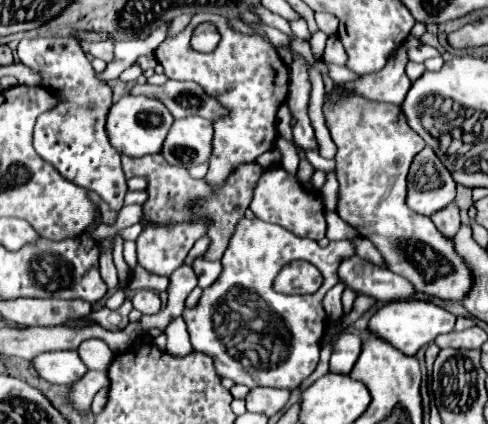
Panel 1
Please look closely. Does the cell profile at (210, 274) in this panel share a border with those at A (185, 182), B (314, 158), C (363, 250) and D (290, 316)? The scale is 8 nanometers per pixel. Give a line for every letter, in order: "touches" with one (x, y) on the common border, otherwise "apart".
A: touches (210, 259)
B: apart
C: apart
D: touches (218, 277)

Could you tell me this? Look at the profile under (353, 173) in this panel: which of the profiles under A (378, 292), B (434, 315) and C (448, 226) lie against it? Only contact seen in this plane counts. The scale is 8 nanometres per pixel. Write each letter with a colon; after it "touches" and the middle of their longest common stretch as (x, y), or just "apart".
A: touches (404, 279)
B: touches (424, 297)
C: touches (438, 229)

